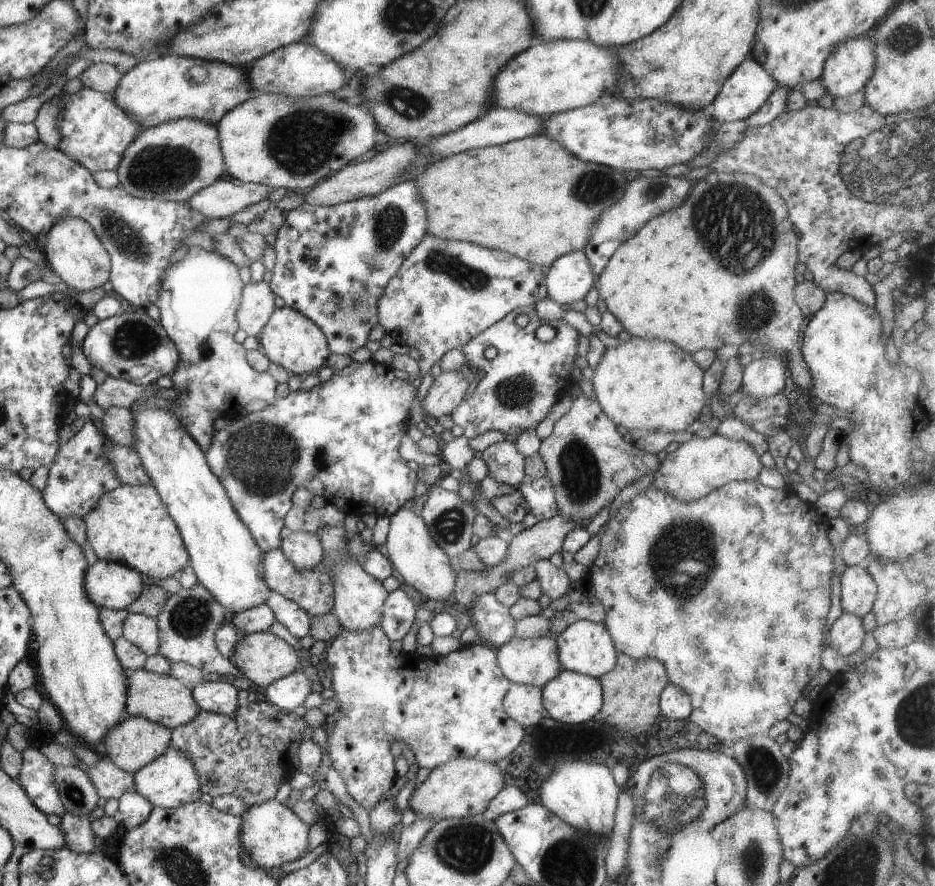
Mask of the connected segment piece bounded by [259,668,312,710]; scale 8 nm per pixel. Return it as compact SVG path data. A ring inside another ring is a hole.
M301 668L259 690L279 709L291 710L312 692L312 682Z

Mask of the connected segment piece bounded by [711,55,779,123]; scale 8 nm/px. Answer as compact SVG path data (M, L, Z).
M750 55L741 62L724 82L720 93L711 103L715 109L712 111L712 115L717 121L724 123L748 119L754 112L758 112L758 108L764 106L764 102L770 98L778 86L774 76L770 76L770 72Z

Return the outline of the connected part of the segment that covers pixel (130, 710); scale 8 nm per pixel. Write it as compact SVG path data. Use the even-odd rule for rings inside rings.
M144 668L126 669L126 686L128 686L127 715L146 718L146 720L166 726L170 730L192 722L201 711L200 706L194 700L192 689L169 674L160 676L160 674L148 672Z

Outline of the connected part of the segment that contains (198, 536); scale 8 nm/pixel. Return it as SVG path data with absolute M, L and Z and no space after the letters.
M146 406L130 408L130 412L134 416L134 452L138 452L142 468L146 470L150 478L149 483L156 488L162 504L166 506L166 512L170 514L170 518L180 530L192 569L199 583L212 592L216 601L226 606L232 615L254 608L256 604L265 604L270 588L266 586L266 580L264 580L262 550L254 542L246 524L238 518L224 486L208 467L204 452L196 440L186 430L184 424L177 420L174 412L160 410L160 408L146 408Z

